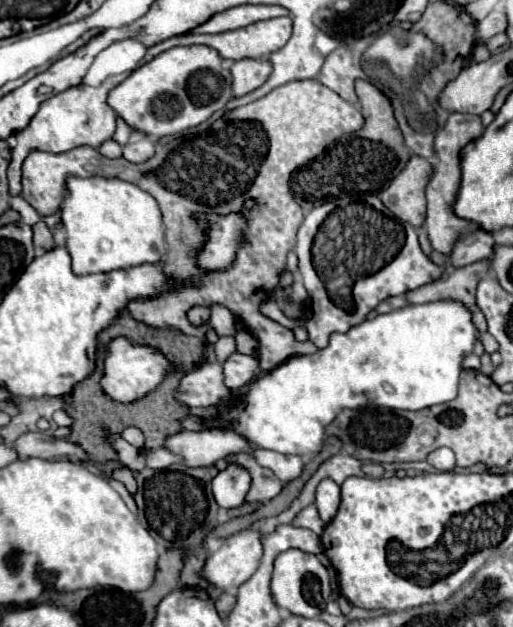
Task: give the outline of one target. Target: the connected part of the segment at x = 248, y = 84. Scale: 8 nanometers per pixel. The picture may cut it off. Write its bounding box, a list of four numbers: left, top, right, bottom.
[230,59,270,97]

